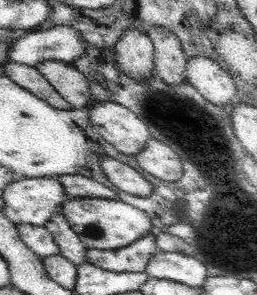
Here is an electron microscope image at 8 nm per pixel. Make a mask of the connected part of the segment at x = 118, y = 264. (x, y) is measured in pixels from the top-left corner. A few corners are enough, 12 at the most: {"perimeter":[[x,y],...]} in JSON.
{"perimeter":[[148,231],[116,250],[89,249],[87,261],[110,271],[144,272],[159,252]]}

